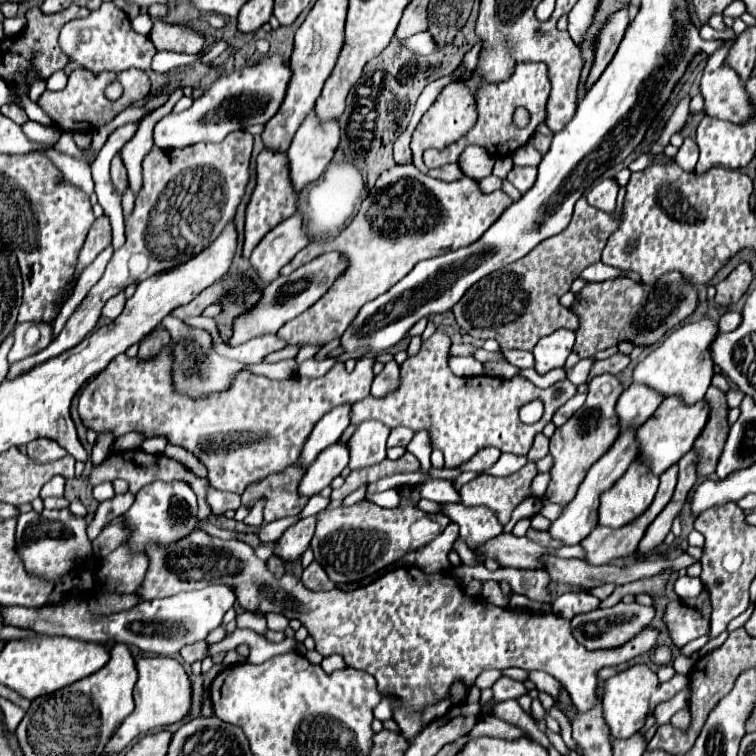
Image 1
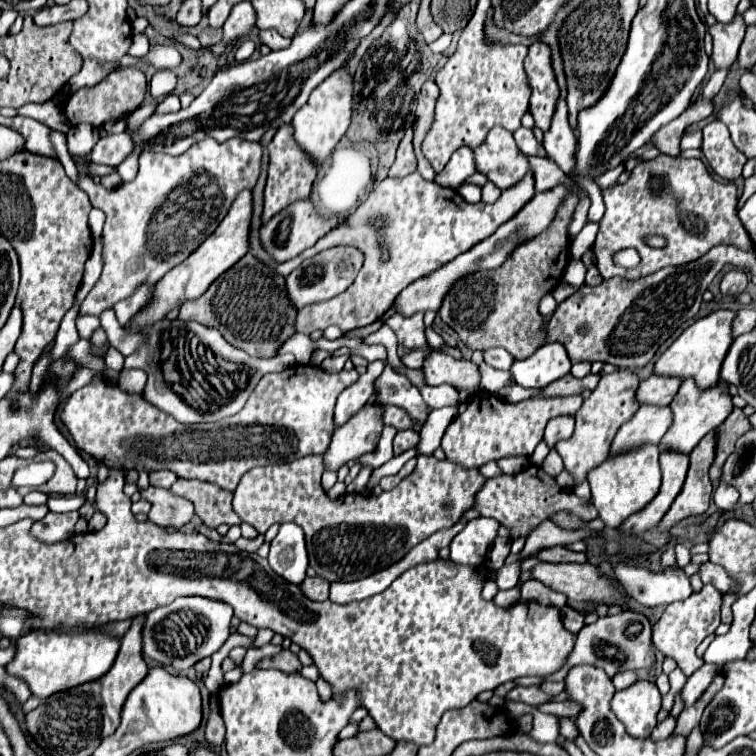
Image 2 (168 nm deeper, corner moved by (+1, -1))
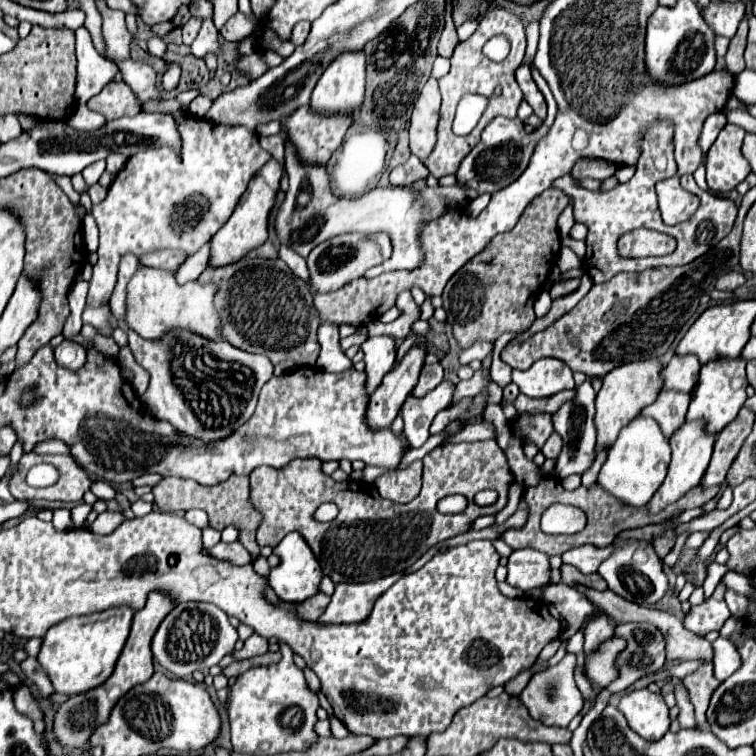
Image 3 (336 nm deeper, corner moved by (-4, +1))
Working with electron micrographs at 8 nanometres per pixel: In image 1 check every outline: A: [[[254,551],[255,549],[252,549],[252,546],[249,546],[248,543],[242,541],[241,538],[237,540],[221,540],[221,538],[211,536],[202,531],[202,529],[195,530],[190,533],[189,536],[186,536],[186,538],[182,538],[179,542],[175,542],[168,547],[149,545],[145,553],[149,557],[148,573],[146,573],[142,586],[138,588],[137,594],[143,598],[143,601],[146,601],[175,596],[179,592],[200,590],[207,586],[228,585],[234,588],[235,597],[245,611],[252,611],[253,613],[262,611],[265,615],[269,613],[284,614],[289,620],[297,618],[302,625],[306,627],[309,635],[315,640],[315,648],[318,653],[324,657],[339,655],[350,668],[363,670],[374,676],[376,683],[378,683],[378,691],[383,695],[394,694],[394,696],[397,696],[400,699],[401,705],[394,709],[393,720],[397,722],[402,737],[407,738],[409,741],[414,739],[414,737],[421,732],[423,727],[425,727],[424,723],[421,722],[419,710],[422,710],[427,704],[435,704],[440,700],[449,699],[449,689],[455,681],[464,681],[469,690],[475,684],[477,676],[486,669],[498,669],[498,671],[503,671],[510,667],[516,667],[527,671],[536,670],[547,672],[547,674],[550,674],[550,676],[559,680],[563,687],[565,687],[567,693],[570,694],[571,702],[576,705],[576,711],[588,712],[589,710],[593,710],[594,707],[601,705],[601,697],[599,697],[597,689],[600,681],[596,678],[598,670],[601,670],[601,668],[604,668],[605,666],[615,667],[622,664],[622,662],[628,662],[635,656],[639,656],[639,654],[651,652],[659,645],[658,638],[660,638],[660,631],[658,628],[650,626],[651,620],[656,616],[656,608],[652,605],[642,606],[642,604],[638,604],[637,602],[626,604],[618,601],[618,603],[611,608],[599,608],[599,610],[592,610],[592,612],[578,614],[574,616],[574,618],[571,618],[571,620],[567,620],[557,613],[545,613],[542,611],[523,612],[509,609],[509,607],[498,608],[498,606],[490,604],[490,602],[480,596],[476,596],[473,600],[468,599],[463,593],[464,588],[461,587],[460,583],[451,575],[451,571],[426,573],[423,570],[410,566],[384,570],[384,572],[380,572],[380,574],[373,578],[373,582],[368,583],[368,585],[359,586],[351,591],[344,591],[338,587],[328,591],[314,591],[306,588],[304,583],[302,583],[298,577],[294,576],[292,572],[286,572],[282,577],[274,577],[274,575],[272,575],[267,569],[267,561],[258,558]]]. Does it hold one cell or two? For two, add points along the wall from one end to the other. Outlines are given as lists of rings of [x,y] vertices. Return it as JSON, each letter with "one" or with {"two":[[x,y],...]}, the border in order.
{"A":{"two":[[571,620],[571,634],[588,649],[615,648],[628,641],[646,625],[649,625]]}}

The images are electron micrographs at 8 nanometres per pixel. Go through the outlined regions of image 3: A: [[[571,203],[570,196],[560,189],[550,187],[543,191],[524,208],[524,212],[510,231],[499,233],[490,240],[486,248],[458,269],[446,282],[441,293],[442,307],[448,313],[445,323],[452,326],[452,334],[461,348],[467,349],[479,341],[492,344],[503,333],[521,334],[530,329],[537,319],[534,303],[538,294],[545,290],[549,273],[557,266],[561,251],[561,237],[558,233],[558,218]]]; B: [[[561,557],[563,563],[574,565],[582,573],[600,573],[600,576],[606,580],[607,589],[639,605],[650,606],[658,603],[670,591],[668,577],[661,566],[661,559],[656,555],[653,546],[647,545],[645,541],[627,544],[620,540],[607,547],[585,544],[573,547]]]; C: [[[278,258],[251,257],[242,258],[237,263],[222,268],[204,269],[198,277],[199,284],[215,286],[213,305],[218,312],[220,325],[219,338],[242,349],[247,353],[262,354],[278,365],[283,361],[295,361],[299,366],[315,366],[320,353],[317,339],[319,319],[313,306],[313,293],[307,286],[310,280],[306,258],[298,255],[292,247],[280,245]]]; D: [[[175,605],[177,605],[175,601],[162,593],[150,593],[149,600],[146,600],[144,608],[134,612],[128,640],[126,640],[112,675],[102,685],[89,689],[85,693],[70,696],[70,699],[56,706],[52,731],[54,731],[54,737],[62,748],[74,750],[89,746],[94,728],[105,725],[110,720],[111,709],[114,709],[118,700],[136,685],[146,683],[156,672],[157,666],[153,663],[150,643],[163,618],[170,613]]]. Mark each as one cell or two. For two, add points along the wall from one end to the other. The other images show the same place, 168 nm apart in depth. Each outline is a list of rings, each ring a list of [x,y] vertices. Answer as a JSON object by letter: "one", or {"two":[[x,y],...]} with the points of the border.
{"A":"one","B":{"two":[[616,542],[612,552],[597,567],[597,571]]},"C":{"two":[[278,258],[293,272],[307,283]]},"D":"one"}

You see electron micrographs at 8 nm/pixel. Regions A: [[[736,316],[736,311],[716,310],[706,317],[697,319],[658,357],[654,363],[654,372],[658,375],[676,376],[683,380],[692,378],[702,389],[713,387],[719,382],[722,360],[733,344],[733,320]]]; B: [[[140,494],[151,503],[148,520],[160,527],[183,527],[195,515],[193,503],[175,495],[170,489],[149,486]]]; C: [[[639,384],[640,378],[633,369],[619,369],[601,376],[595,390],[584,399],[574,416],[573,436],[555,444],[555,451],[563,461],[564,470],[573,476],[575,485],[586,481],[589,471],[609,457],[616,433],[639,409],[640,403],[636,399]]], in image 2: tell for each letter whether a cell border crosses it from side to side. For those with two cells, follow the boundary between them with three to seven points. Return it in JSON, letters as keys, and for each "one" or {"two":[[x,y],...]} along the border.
{"A":"one","B":"one","C":"one"}

